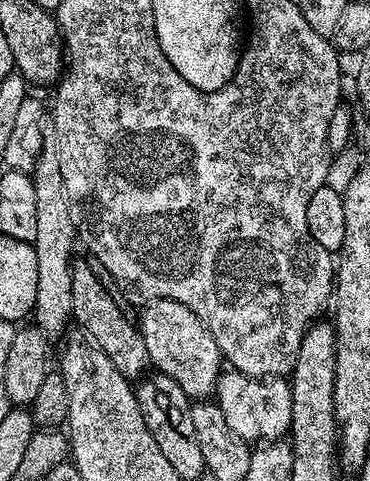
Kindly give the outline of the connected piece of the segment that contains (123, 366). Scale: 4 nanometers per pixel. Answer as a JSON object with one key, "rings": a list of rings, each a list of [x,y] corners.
{"rings":[[[76,261],[71,267],[73,276],[71,317],[76,323],[79,321],[83,325],[84,332],[88,334],[86,337],[101,352],[109,356],[118,372],[128,380],[142,379],[151,366],[149,348],[145,348],[145,340],[139,335],[138,325],[132,319],[131,322],[127,319],[127,314],[119,307],[118,300],[103,287],[102,280],[95,275],[96,267],[90,261],[87,262]]]}

